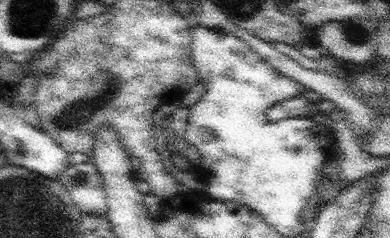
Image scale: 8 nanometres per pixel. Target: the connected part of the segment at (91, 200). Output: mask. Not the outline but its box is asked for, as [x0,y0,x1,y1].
[58,161,107,214]

